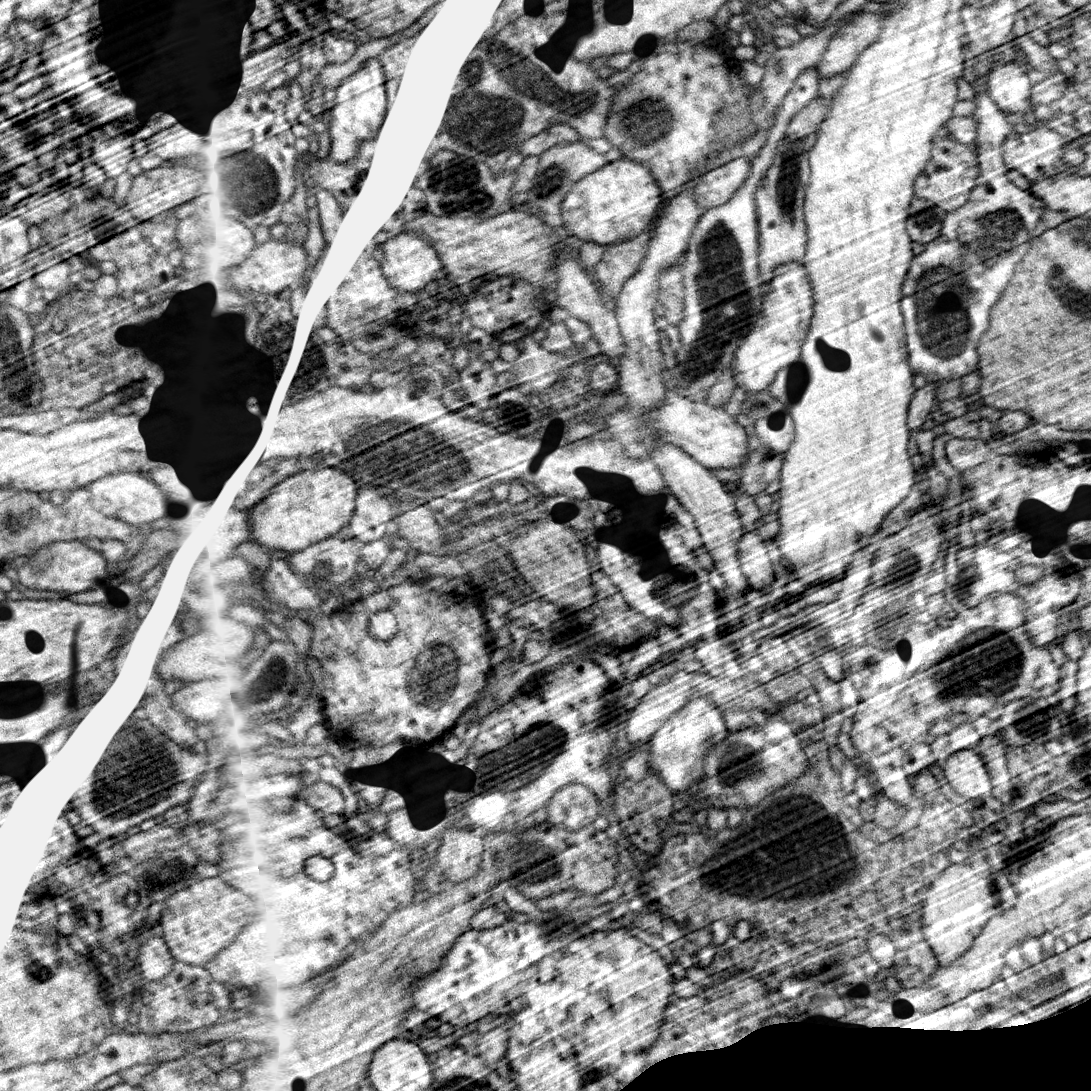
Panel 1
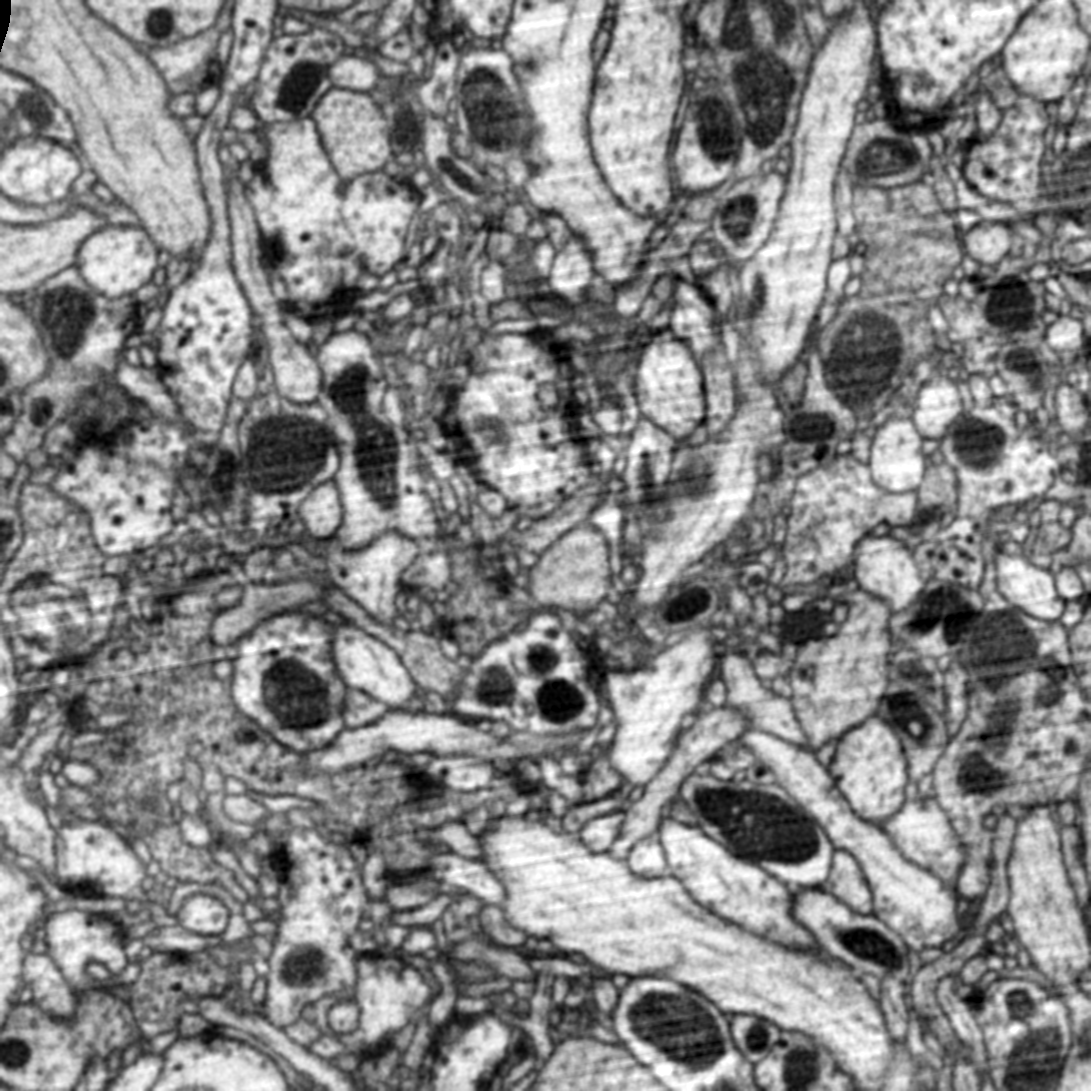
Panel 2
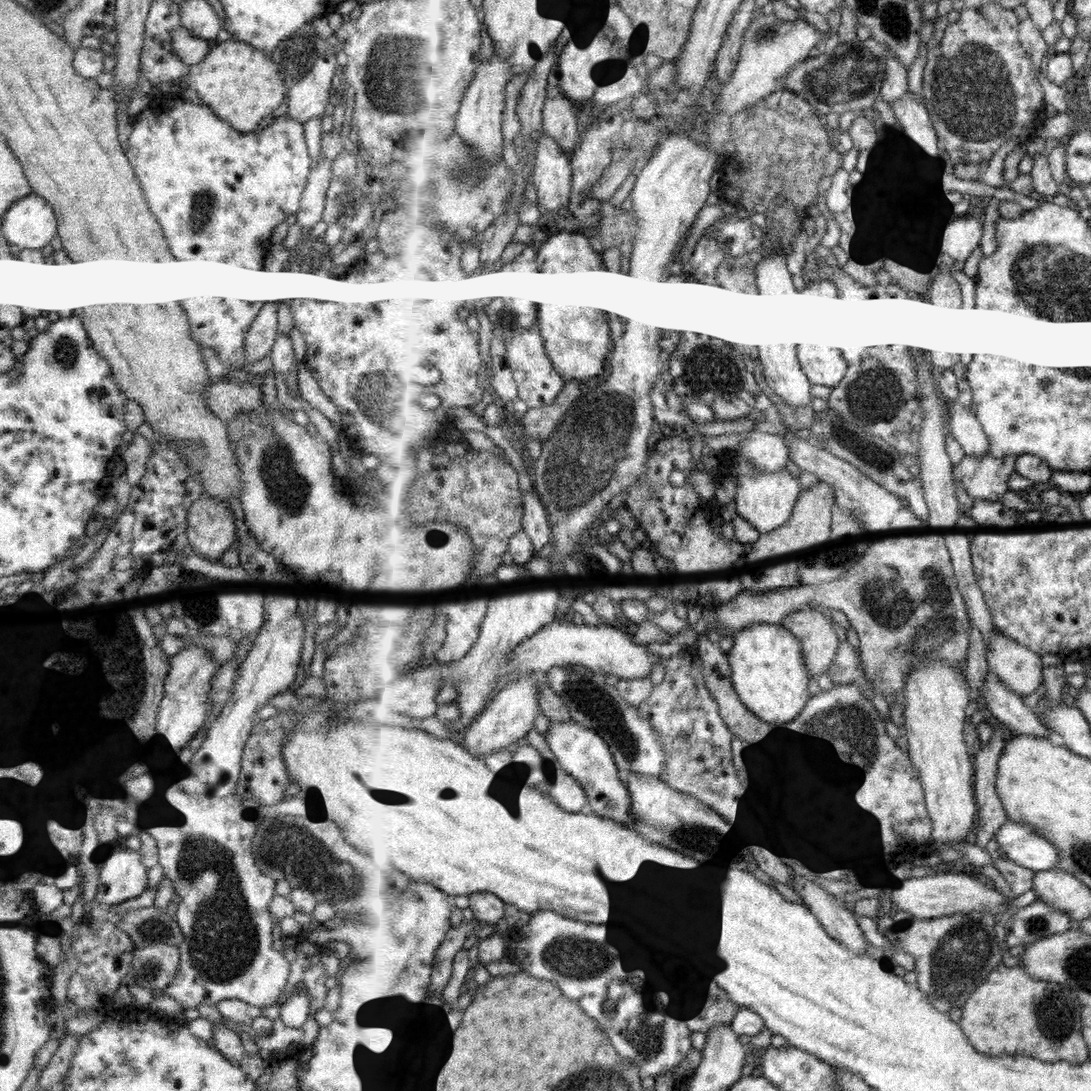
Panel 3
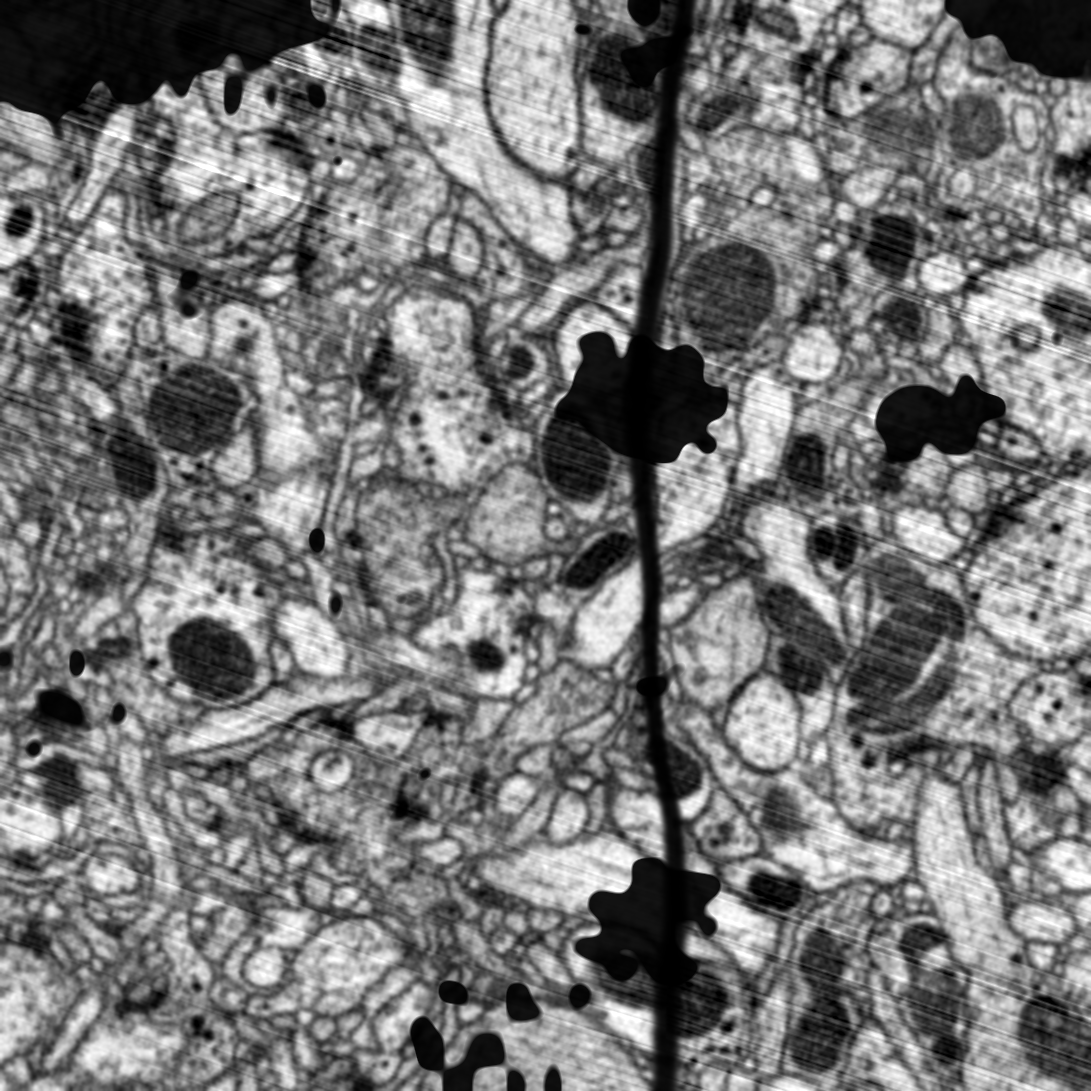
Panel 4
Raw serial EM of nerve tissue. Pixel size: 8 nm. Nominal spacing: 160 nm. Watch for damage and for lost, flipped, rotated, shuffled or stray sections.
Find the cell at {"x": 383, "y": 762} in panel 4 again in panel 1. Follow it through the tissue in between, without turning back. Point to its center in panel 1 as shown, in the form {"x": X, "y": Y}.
{"x": 755, "y": 564}

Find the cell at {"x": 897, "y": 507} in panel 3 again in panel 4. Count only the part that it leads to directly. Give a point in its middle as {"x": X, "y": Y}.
{"x": 921, "y": 529}

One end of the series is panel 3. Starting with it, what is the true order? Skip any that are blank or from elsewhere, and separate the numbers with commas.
3, 1, 2, 4

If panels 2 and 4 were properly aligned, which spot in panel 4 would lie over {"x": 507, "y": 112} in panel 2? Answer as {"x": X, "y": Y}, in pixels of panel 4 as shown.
{"x": 405, "y": 65}

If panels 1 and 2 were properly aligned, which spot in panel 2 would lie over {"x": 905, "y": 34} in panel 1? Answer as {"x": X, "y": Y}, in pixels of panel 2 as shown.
{"x": 937, "y": 1084}

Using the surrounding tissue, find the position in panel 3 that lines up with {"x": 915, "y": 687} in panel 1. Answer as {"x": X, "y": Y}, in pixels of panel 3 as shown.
{"x": 217, "y": 864}

